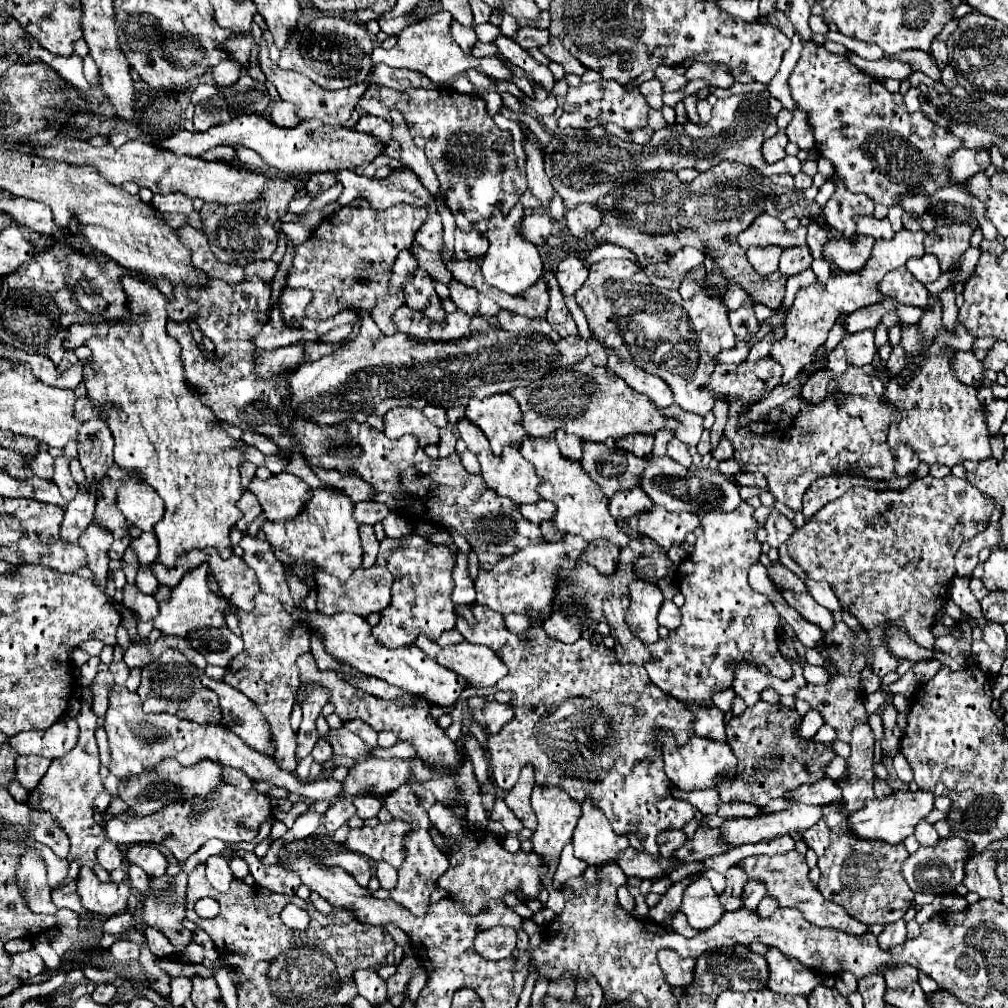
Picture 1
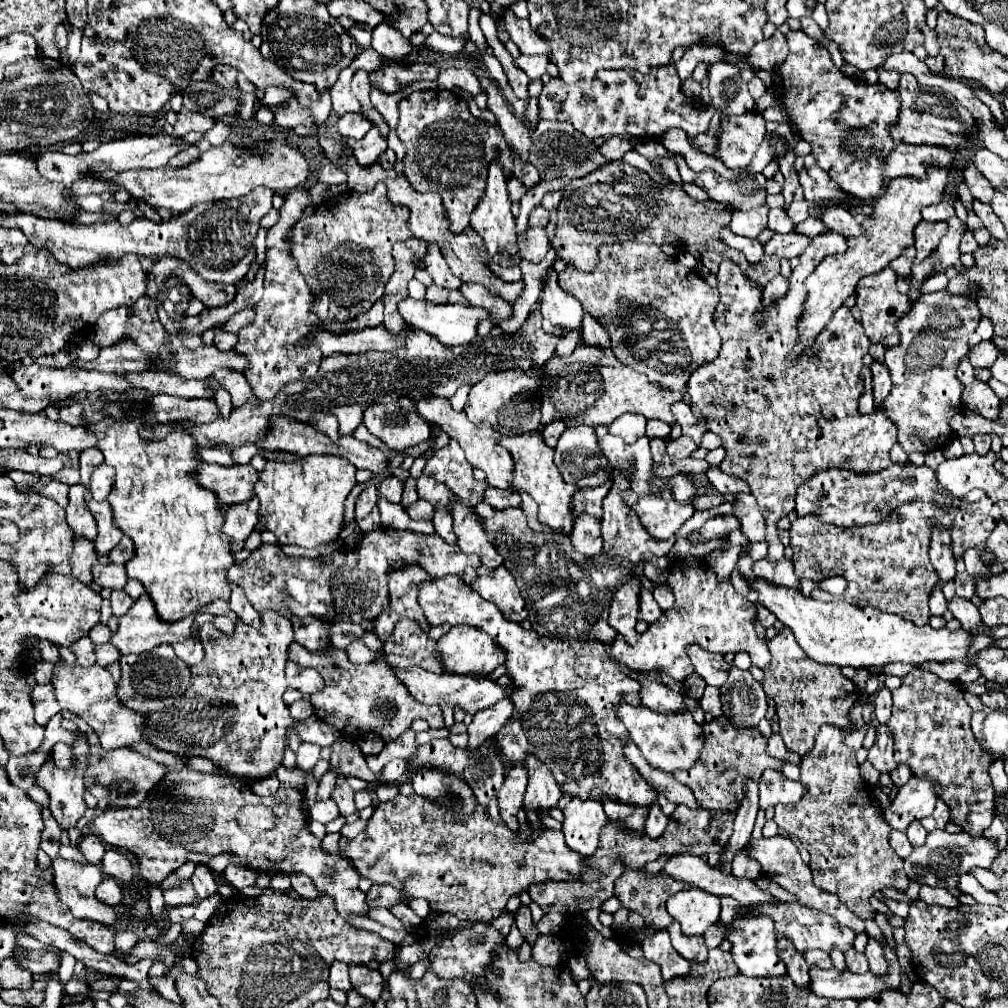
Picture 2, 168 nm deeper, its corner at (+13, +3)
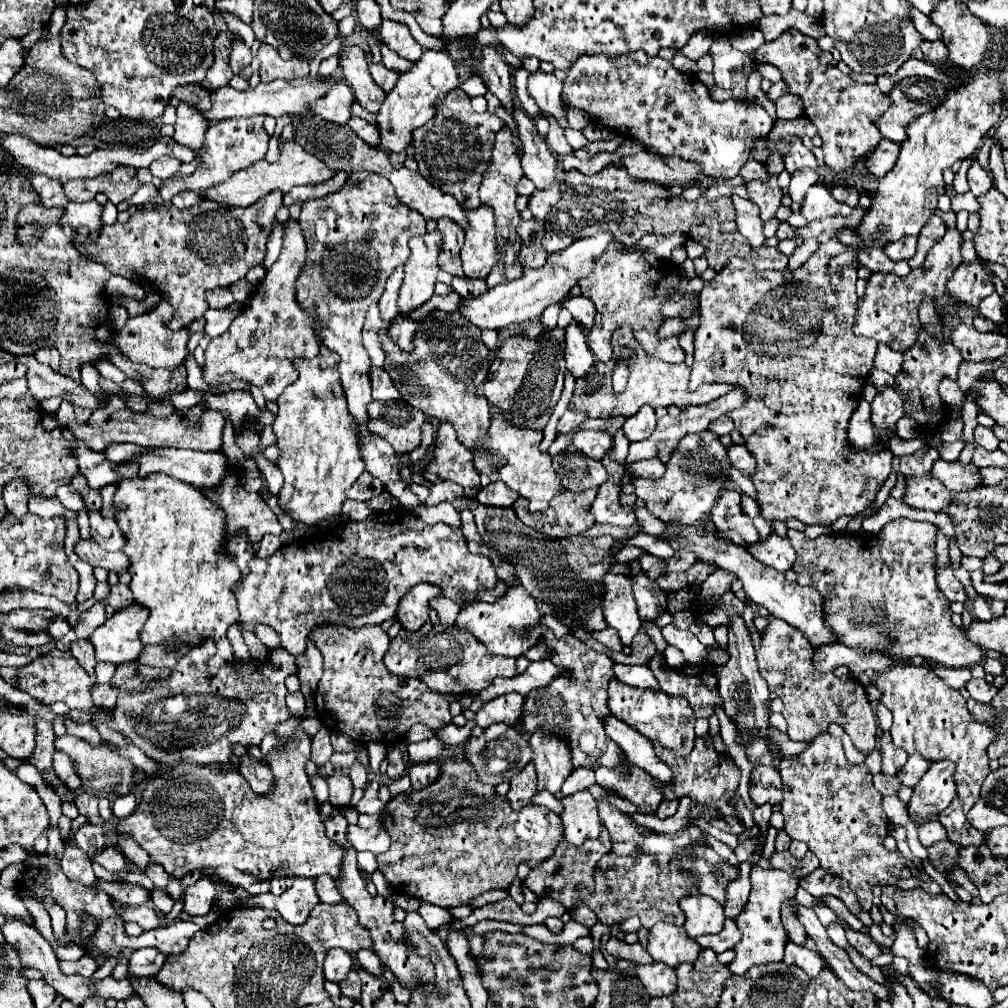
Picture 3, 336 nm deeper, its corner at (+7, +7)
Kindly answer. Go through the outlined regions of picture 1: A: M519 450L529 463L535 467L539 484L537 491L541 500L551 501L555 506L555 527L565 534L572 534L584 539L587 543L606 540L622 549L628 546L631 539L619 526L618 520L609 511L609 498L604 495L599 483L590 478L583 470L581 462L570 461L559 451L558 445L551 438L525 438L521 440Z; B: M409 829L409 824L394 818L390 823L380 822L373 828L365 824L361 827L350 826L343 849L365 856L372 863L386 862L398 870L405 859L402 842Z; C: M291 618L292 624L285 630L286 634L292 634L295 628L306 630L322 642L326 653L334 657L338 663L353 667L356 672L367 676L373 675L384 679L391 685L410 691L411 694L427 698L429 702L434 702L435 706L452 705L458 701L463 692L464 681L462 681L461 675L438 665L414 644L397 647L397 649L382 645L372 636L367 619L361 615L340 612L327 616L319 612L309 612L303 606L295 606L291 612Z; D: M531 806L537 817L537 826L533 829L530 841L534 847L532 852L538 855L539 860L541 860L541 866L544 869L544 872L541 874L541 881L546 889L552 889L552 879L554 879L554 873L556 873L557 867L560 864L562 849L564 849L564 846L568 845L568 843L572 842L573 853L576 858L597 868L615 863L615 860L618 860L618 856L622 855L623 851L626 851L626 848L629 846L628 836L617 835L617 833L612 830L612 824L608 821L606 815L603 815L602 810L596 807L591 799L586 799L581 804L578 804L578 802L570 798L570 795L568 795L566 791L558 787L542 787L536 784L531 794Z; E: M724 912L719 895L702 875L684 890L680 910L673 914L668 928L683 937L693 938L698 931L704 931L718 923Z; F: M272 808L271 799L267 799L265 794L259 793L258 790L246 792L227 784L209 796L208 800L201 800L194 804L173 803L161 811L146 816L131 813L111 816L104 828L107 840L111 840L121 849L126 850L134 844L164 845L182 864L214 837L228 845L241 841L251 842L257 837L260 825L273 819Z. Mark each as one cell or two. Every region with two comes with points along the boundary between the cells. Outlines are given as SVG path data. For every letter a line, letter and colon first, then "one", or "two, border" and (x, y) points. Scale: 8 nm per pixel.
A: one
B: one
C: one
D: two, border (581, 804), (581, 814), (573, 829), (572, 841)
E: two, border (681, 910), (687, 922), (697, 931)
F: one

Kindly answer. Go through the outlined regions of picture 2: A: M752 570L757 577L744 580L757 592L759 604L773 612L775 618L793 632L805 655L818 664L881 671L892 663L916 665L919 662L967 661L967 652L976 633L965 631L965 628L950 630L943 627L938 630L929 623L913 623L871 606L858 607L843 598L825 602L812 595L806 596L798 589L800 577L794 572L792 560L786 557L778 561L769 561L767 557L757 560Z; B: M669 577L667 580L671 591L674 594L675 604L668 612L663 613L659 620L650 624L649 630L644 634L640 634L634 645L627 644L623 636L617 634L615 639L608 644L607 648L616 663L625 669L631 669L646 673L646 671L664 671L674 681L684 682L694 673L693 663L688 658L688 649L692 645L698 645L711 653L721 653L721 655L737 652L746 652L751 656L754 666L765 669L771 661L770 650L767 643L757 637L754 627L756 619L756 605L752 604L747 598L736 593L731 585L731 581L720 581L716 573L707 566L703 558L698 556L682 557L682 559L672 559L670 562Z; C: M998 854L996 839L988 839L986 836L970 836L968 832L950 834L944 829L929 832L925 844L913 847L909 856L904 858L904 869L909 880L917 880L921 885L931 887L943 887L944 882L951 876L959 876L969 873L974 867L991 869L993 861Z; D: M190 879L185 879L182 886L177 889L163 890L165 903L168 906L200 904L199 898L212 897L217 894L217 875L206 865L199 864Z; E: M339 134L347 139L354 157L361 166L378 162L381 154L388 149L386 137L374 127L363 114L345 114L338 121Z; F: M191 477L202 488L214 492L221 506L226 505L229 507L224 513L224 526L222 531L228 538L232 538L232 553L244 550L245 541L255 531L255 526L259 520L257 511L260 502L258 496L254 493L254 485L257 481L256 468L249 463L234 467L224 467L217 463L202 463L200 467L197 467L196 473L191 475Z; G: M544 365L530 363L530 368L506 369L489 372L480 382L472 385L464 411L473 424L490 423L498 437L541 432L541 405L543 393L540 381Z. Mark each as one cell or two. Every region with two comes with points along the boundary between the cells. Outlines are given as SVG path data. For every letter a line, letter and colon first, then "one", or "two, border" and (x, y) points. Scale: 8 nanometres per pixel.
A: two, border (757, 577), (763, 577), (769, 582), (777, 583), (781, 586), (797, 588)
B: one
C: one
D: two, border (190, 878), (190, 883), (196, 897), (190, 903)
E: two, border (373, 126), (361, 139), (354, 139), (352, 137), (347, 139)
F: two, border (254, 493), (249, 499), (228, 506)
G: one

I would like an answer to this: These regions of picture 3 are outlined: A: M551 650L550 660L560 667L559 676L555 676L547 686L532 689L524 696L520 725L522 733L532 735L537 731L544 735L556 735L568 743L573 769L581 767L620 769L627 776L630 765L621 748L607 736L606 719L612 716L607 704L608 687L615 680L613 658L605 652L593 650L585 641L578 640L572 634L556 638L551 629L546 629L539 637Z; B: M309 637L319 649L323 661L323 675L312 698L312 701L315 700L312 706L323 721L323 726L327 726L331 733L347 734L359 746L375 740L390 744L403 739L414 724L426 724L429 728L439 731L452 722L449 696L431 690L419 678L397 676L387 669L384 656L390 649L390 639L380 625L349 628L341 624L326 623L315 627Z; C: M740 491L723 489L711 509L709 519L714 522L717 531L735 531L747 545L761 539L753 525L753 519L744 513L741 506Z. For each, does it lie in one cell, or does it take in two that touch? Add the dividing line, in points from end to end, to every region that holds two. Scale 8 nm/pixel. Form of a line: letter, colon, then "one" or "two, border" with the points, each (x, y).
A: one
B: one
C: one

